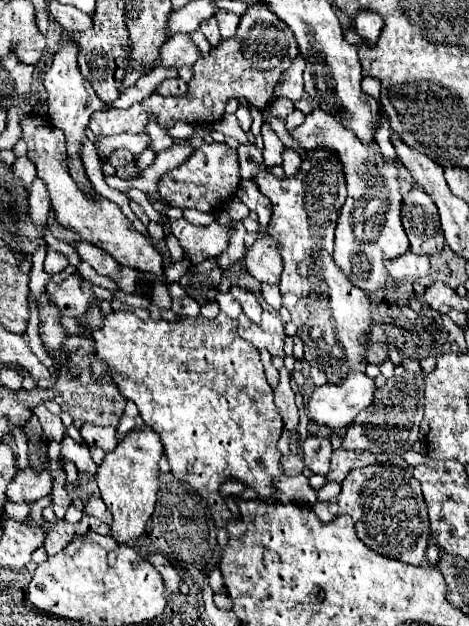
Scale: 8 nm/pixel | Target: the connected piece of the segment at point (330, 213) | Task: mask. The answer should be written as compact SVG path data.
M326 148L308 150L300 158L302 158L302 168L296 176L277 178L261 166L253 181L260 188L260 192L272 200L272 220L268 226L268 234L280 244L280 254L284 260L284 270L280 276L280 292L284 300L282 304L290 312L292 322L298 326L298 336L304 342L304 360L310 366L318 366L328 376L328 382L342 382L348 376L348 372L352 370L364 372L366 368L364 336L372 322L372 316L370 316L372 304L368 294L364 294L362 290L354 288L348 282L348 278L342 274L342 270L336 266L332 258L336 218L338 218L340 206L346 200L346 178L344 178L342 162L332 150L326 150Z

